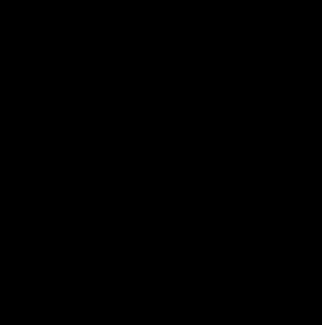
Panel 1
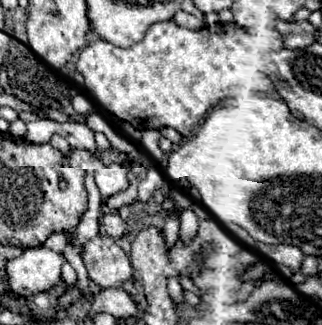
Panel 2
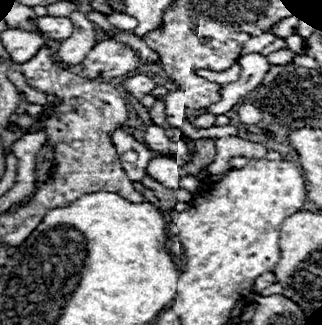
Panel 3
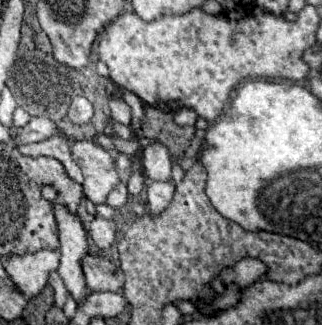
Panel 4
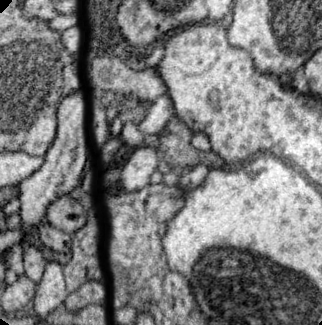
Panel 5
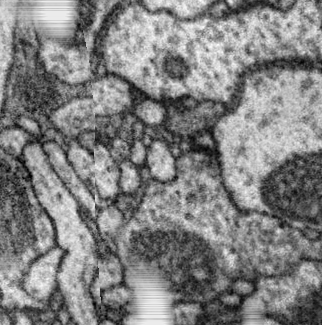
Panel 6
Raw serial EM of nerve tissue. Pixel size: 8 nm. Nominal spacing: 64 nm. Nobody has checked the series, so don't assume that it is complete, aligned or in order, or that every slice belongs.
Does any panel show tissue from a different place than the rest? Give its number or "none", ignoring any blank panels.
none

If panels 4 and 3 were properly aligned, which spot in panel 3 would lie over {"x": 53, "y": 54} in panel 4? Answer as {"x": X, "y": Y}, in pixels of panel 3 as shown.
{"x": 312, "y": 122}

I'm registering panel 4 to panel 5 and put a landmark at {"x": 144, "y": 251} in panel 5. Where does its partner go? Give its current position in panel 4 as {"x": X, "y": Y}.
{"x": 214, "y": 230}

